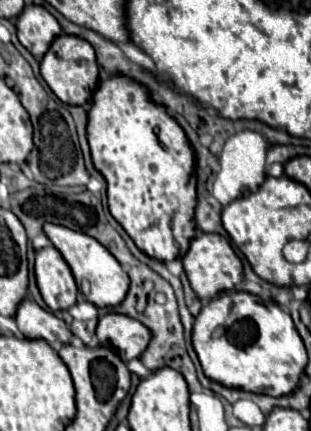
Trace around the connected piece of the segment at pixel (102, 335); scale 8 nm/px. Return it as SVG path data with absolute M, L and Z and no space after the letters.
M107 313L99 319L97 337L99 343L113 349L123 363L129 363L131 359L139 359L147 349L151 333L137 319L119 313Z

